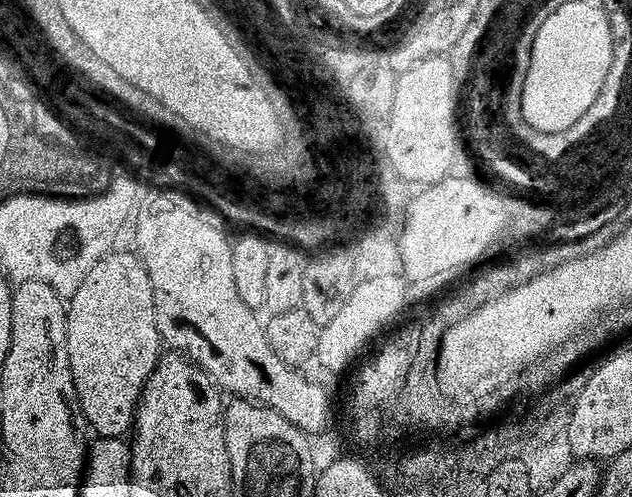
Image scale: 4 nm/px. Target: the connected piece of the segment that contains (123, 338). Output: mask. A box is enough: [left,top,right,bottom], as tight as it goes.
[66,253,160,439]

